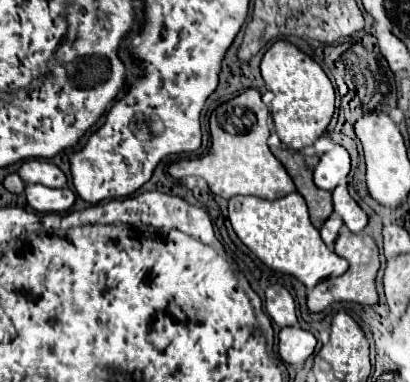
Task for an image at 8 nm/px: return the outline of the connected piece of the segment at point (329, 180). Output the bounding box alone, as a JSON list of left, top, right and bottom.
[315,145,349,189]

